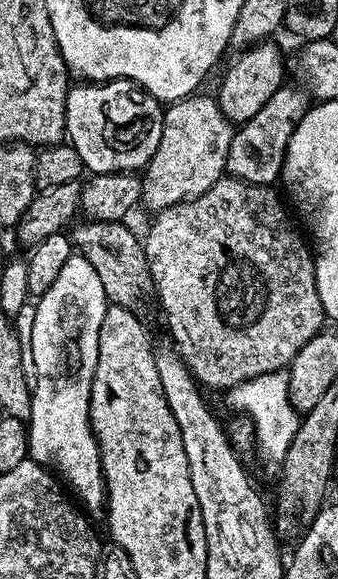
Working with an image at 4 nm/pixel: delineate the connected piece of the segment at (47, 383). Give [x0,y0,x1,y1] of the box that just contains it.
[27,255,111,514]

